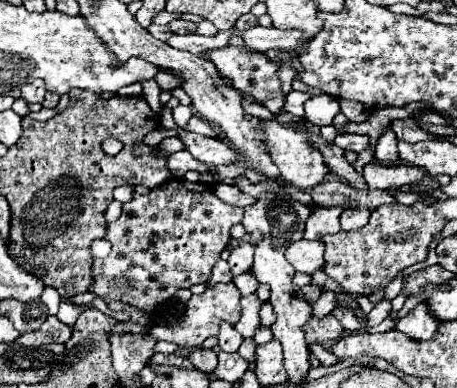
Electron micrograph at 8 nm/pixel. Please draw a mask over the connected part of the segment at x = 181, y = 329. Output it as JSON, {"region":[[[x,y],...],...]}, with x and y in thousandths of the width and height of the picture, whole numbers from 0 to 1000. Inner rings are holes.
{"region":[[[470,729],[462,740],[449,745],[449,755],[440,760],[422,760],[414,776],[409,776],[409,796],[405,796],[405,822],[396,822],[392,832],[379,832],[379,838],[344,838],[344,843],[330,843],[330,863],[339,874],[357,874],[357,879],[374,879],[374,884],[387,884],[396,894],[414,894],[414,899],[427,899],[427,894],[440,894],[440,884],[453,874],[453,869],[475,869],[479,858],[479,838],[488,827],[514,838],[527,817],[527,786],[523,786],[523,745],[510,735],[510,729]]]}

